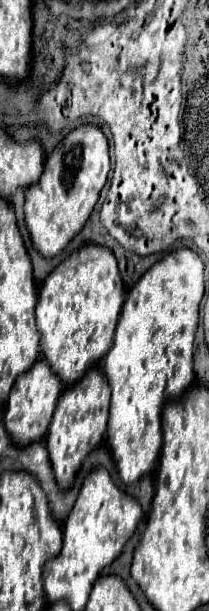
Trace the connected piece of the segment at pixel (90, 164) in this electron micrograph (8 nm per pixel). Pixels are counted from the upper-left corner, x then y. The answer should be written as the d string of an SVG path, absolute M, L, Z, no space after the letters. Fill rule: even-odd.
M82 125L70 131L56 145L52 155L48 155L40 181L34 187L26 189L24 205L26 229L36 251L42 257L56 257L80 233L100 197L102 187L106 185L108 171L108 141L106 135L94 125Z

